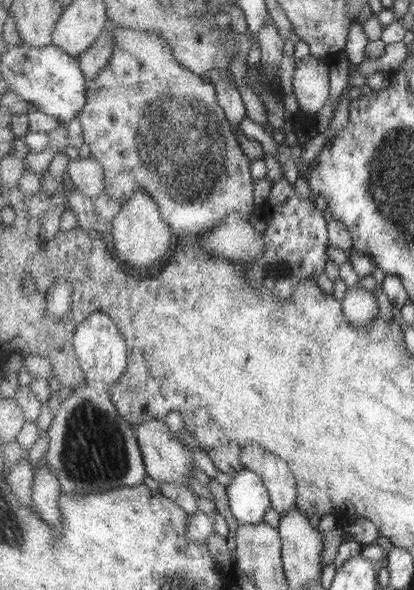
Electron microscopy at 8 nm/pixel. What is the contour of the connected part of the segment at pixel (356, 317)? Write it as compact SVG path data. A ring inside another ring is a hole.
M352 285L341 301L346 320L360 328L369 327L380 315L376 296L361 285Z

